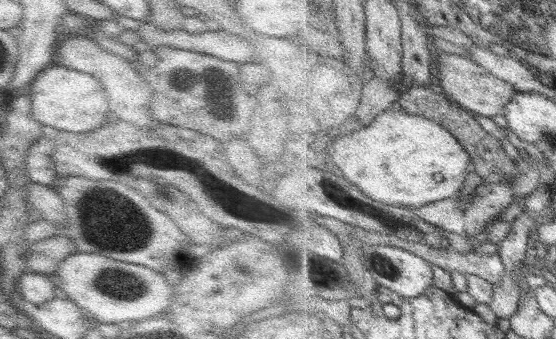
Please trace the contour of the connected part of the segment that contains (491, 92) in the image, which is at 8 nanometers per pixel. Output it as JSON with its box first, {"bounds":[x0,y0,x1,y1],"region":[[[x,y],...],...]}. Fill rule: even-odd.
{"bounds":[435,53,519,118],"region":[[[435,53],[441,72],[439,90],[448,95],[461,108],[467,109],[477,116],[493,118],[497,117],[497,115],[505,115],[507,107],[519,93],[515,85],[497,77],[492,72],[489,72],[486,67],[479,65],[479,62],[465,54]]]}

